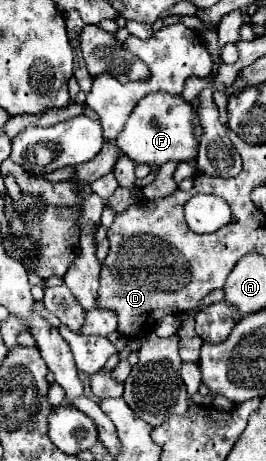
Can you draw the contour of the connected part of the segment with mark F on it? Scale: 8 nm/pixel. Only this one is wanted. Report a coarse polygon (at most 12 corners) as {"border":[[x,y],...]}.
{"border":[[154,92],[116,144],[140,164],[192,162],[196,108]]}

